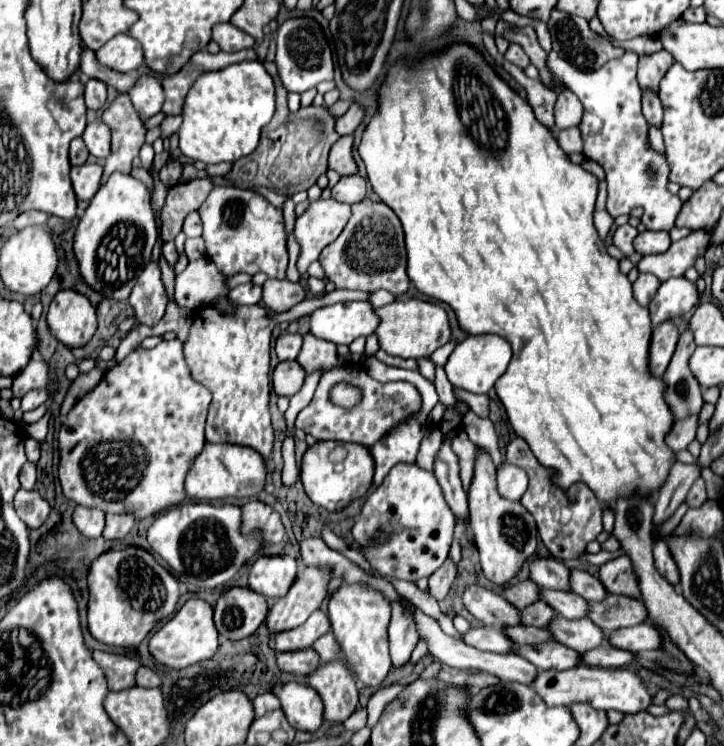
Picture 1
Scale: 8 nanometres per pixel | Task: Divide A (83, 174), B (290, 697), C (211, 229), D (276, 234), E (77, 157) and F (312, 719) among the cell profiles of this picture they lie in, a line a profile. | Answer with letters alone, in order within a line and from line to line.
A
B F
C D
E

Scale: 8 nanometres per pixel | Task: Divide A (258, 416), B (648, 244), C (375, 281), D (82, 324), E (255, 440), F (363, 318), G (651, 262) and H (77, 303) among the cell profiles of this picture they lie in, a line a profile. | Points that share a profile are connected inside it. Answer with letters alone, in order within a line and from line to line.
A E
B
C
D H
F
G

